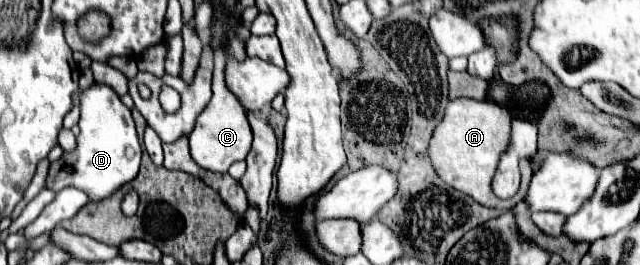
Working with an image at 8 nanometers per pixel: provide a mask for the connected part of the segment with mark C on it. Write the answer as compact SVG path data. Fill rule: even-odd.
M222 49L214 51L214 77L212 77L212 99L204 107L204 111L196 119L196 127L192 135L188 137L190 141L190 153L192 159L208 171L218 171L226 173L228 167L236 161L246 159L250 145L252 145L252 131L246 119L246 111L240 105L240 101L228 91L226 81L224 81L224 67L226 67L226 53Z

